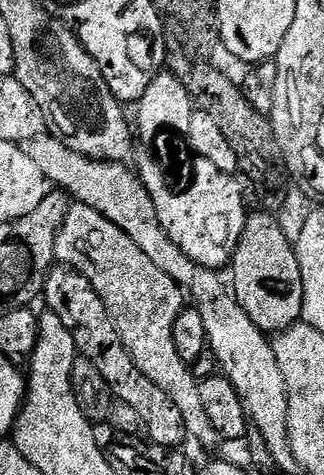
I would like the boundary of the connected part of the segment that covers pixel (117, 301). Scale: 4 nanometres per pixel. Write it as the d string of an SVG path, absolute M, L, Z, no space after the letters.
M73 202L68 208L64 223L58 229L56 238L56 263L72 267L102 297L102 305L110 313L118 329L122 345L130 353L134 365L178 405L182 421L186 421L189 439L197 439L207 448L212 449L221 437L210 425L210 416L202 405L200 379L192 376L193 368L178 357L174 350L174 325L181 311L186 306L185 292L170 278L118 225L106 221L102 213L90 209L84 203Z

